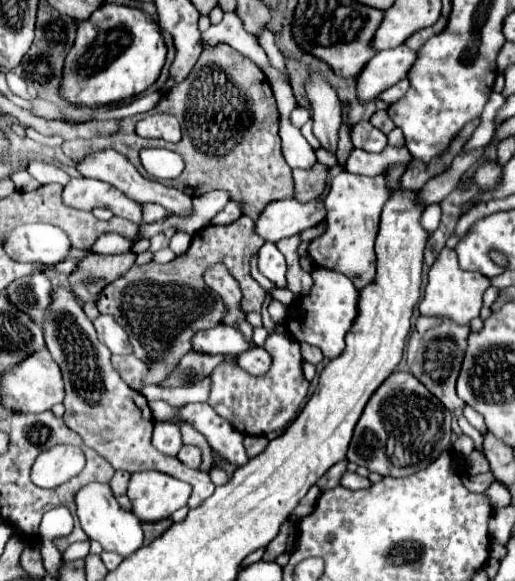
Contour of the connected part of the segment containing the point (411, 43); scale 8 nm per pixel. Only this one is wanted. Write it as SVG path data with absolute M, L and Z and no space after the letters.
M439 17L439 21L437 21L435 25L431 25L431 27L427 27L427 29L421 29L421 31L413 33L413 35L405 41L405 45L407 45L411 51L417 51L427 39L431 39L433 35L437 35L445 25L447 25L447 19L445 19L445 17Z

